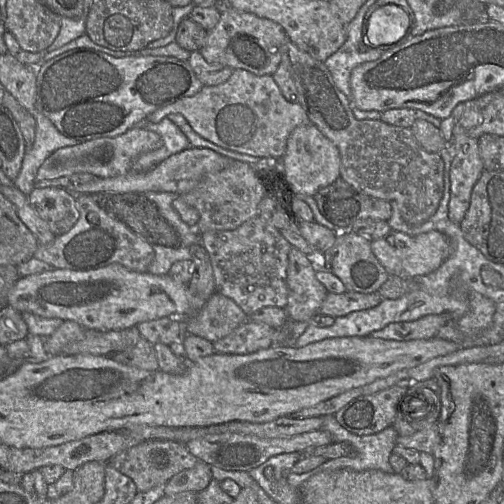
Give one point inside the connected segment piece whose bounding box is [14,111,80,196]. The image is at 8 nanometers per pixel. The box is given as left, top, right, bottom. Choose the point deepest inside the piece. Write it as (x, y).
(47, 139)

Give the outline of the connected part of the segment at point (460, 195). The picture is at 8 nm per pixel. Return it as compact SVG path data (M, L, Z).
M458 135L449 143L452 162L448 217L457 224L467 212L472 189L484 170L478 144L479 139L467 135Z

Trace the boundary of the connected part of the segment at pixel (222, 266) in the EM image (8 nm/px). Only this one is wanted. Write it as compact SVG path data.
M255 216L233 230L200 233L200 242L211 260L216 292L235 301L247 316L263 307L285 309L288 255L292 246L277 228Z

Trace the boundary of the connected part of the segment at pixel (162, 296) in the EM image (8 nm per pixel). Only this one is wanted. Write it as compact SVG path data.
M119 263L90 269L54 268L50 271L20 277L8 293L8 305L20 313L32 313L43 318L75 321L87 330L111 331L136 327L138 324L162 317L185 318L190 313L187 284L175 281L168 274L154 275L136 272Z

